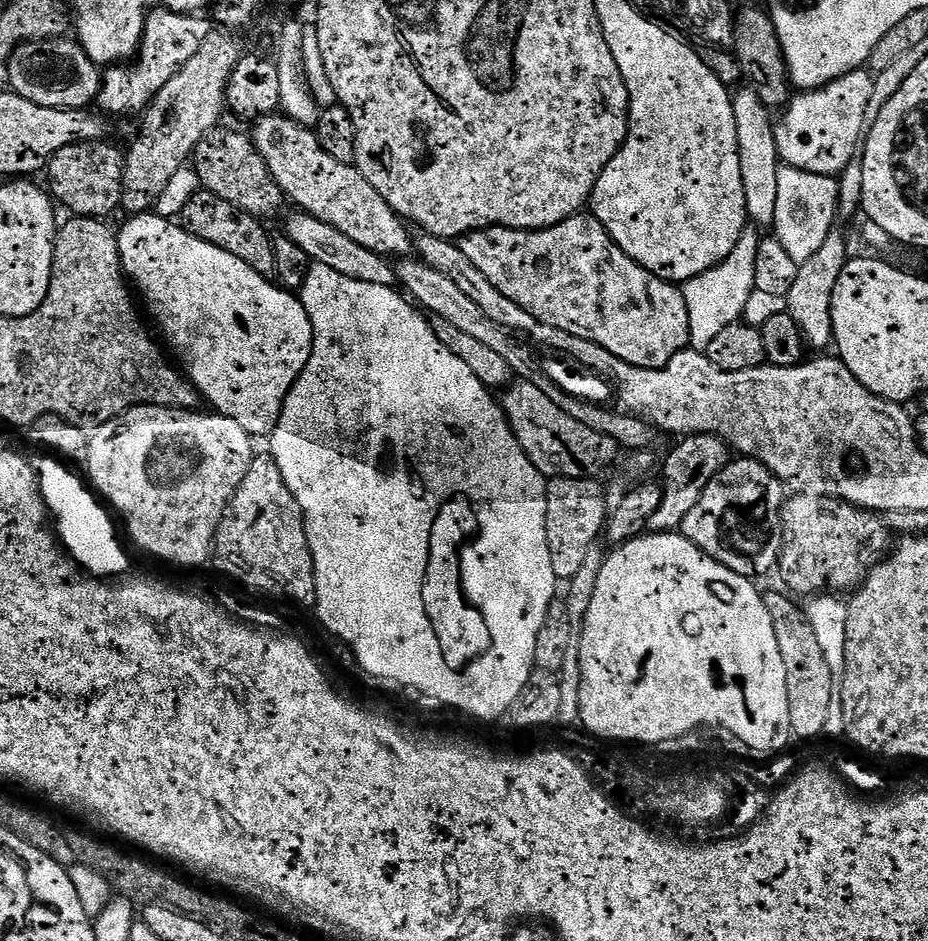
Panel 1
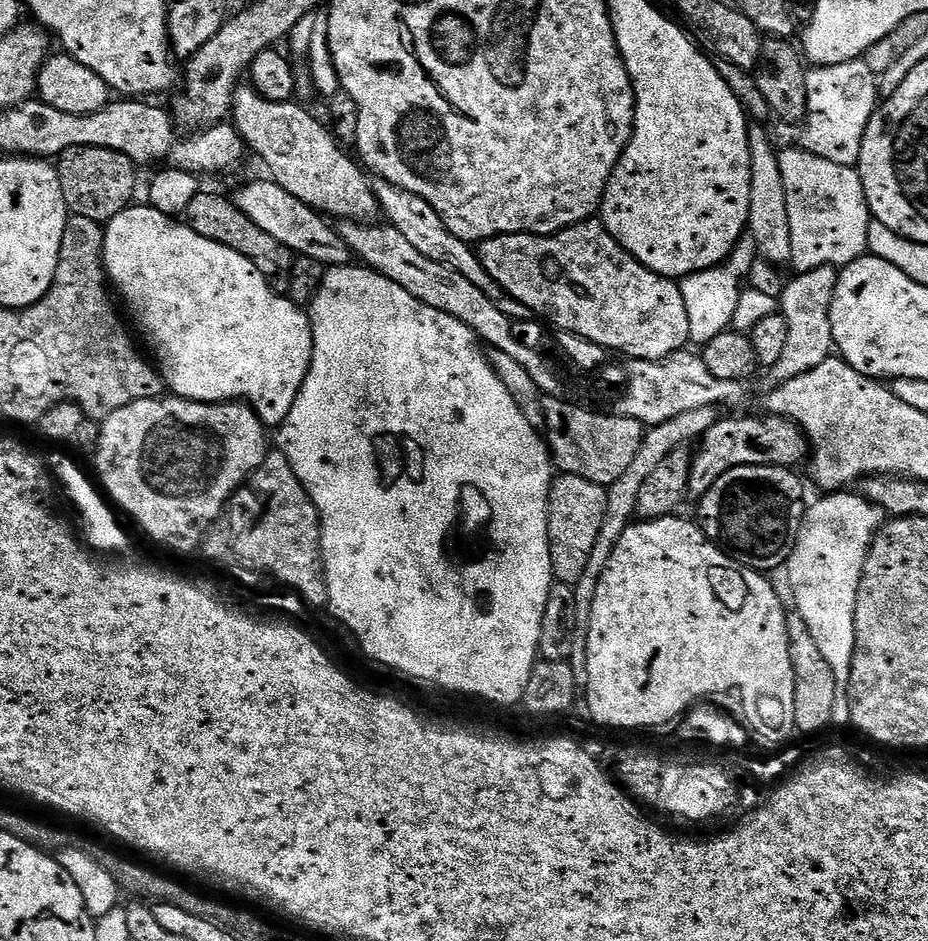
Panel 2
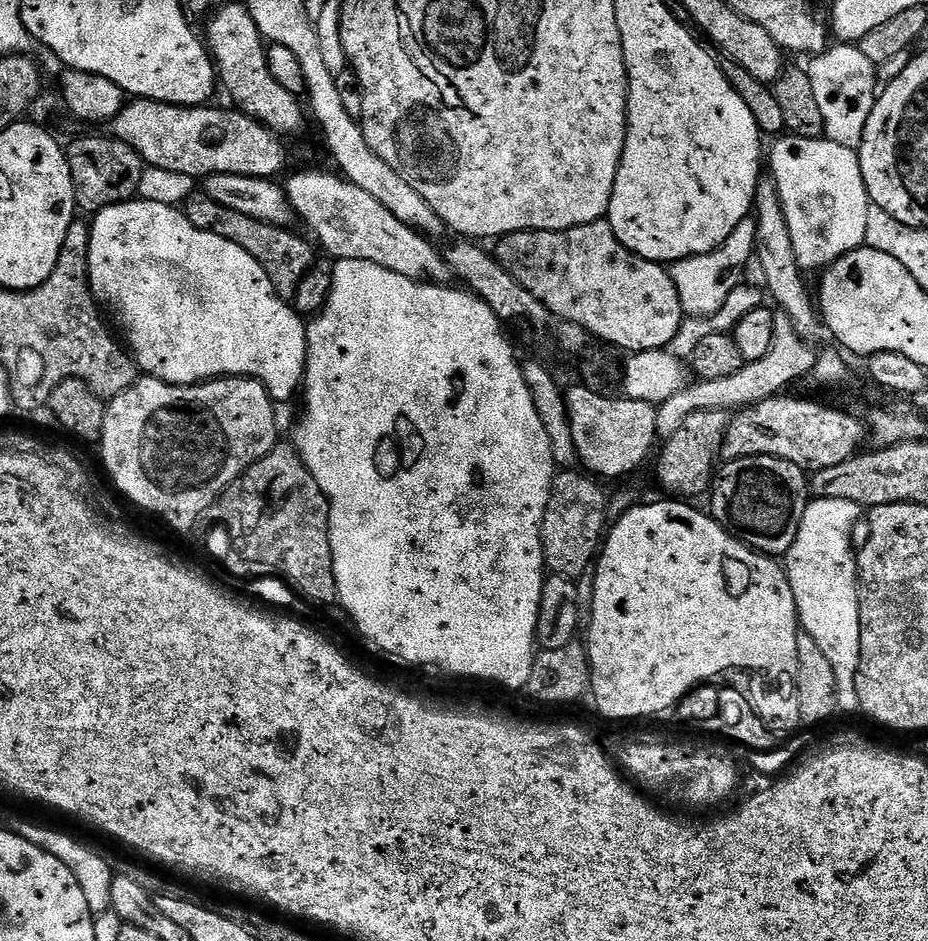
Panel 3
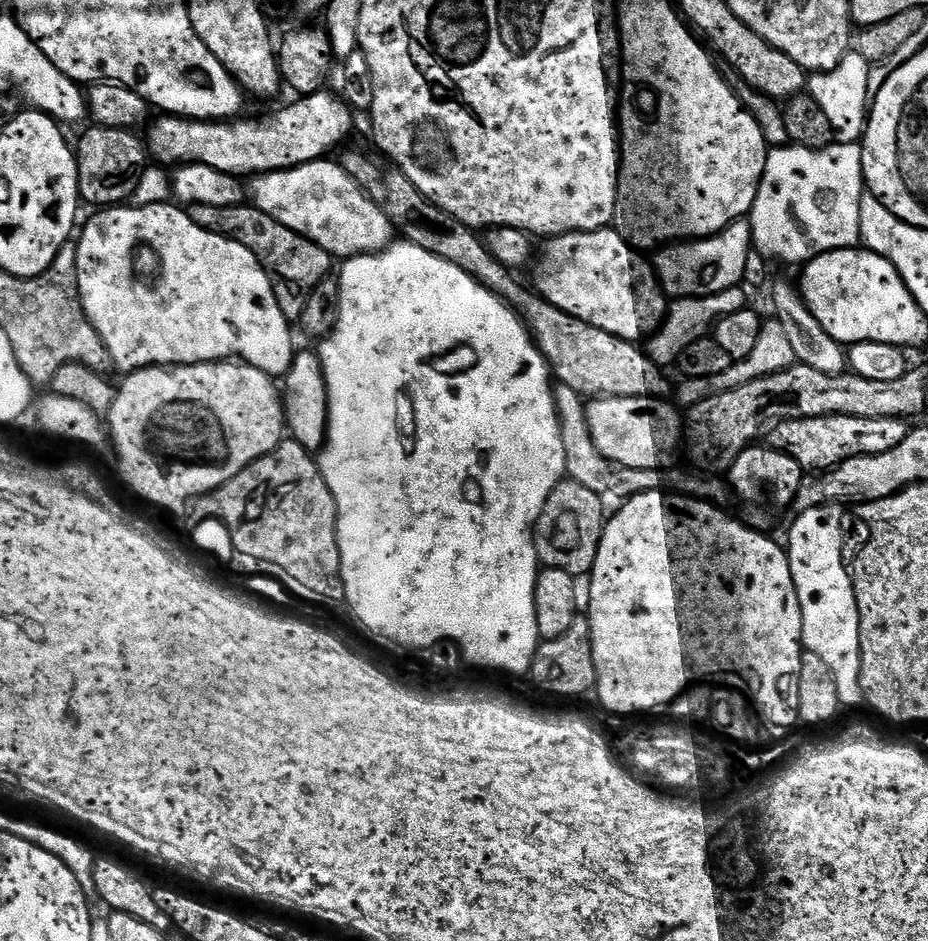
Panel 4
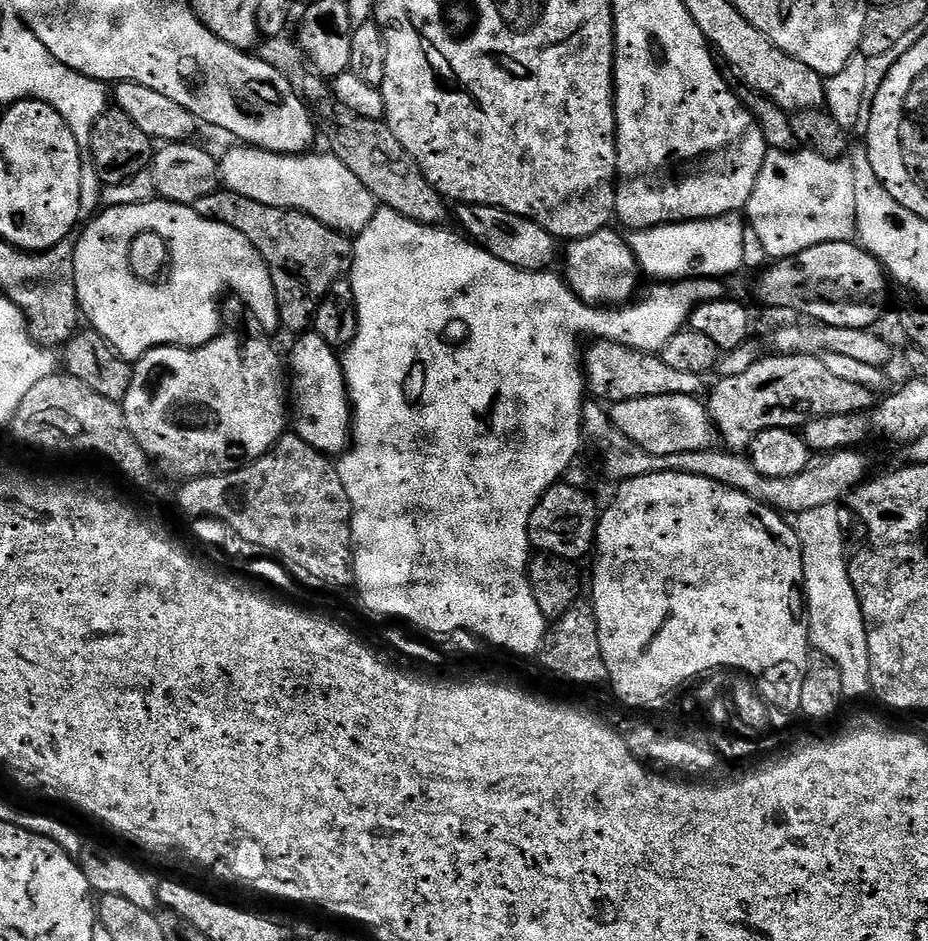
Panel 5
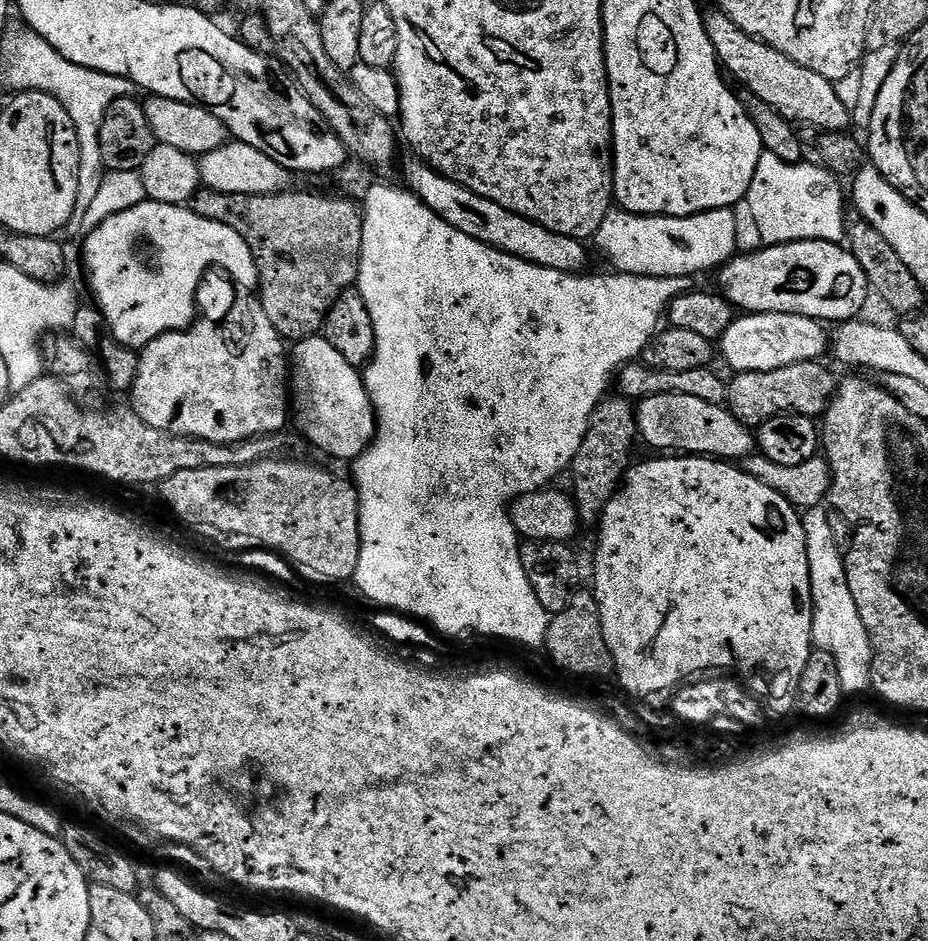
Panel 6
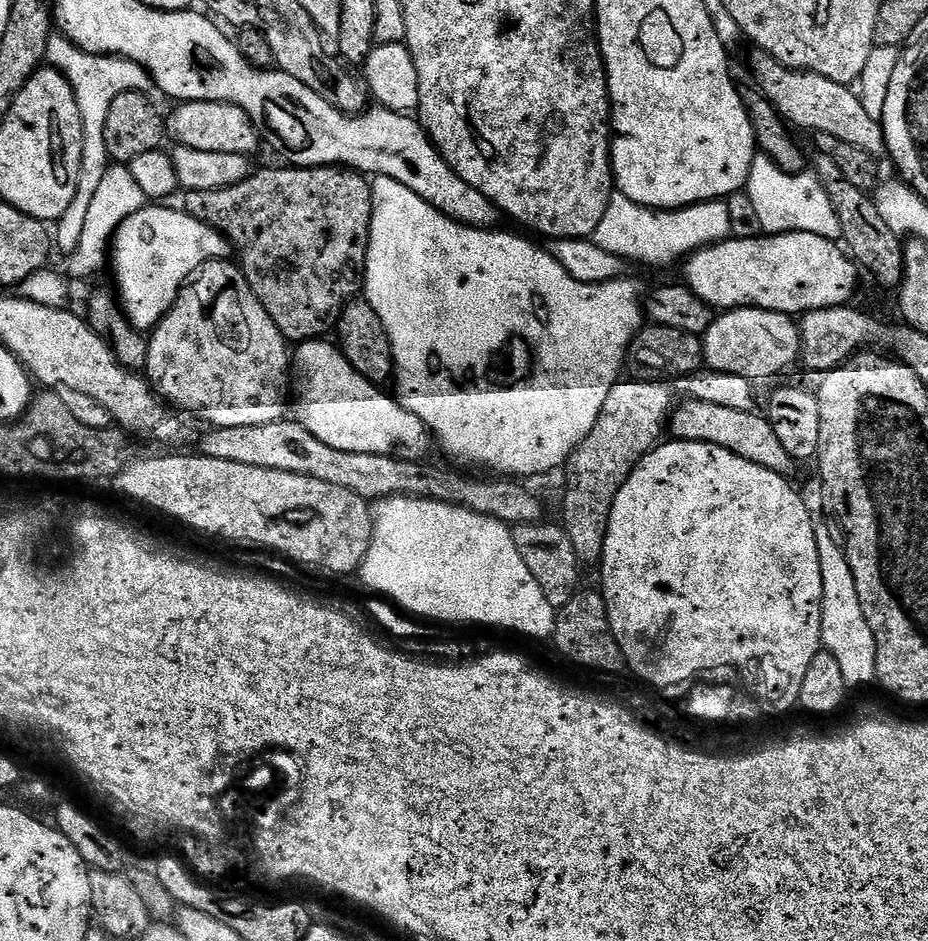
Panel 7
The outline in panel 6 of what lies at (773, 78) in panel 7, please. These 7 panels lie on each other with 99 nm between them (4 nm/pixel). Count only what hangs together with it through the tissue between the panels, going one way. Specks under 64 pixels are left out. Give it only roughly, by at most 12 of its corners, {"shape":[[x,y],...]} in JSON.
{"shape":[[709,27],[733,81],[778,114],[848,132],[833,81],[740,28]]}

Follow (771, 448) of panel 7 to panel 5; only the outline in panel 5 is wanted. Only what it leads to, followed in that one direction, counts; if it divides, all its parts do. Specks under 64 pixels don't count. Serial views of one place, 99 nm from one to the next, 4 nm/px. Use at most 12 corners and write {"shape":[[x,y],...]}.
{"shape":[[703,399],[611,405],[613,426],[652,455],[713,447]]}

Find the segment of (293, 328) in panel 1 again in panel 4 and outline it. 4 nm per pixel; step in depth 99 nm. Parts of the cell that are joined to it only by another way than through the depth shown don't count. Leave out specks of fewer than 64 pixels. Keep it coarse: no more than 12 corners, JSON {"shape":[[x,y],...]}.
{"shape":[[175,203],[108,206],[80,301],[121,373],[239,358],[293,325],[246,246]]}

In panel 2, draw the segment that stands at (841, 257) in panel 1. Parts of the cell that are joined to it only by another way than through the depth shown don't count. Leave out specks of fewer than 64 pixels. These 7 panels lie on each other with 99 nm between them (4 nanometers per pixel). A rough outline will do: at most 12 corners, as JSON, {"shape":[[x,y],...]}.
{"shape":[[837,269],[793,275],[778,308],[786,346],[776,384],[833,355],[830,306]]}

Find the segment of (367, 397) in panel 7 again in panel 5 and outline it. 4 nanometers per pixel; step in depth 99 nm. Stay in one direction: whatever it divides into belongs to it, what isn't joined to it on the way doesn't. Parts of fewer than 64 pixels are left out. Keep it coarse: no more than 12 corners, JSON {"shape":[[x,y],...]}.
{"shape":[[315,330],[290,369],[295,435],[325,456],[349,451],[341,357]]}

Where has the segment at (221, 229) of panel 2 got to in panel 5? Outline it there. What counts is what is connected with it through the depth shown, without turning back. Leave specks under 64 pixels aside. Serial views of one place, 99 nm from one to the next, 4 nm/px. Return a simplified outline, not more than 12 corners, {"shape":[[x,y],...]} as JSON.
{"shape":[[217,190],[202,218],[238,230],[274,282],[280,328],[313,327],[353,241],[304,212]]}

